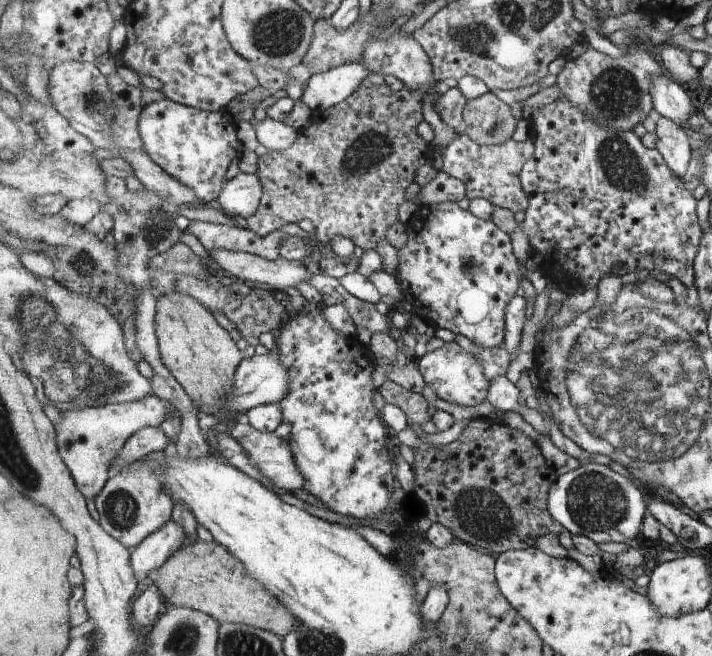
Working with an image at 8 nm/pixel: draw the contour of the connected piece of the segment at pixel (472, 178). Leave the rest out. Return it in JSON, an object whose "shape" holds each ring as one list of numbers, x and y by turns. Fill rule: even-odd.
{"shape":[[466,132,459,135,443,152,442,170,466,184,467,198,489,199,496,207,515,212,526,212,530,200,521,182,524,164,535,154,535,137,530,135,525,141,509,139,500,145,480,145]]}

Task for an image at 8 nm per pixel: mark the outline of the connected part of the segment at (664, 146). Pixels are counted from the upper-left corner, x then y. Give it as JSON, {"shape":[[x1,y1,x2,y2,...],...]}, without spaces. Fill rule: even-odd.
{"shape":[[660,117,656,122,656,133,659,137,657,149,674,173,683,178,691,162,691,151,694,147,692,135,667,117]]}

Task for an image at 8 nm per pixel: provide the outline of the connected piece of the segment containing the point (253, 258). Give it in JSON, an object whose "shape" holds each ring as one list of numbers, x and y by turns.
{"shape":[[217,249,210,255,229,274,252,285,262,282,270,284,273,290,297,288,312,275,303,261,292,261,285,257,270,261,256,254,229,249]]}

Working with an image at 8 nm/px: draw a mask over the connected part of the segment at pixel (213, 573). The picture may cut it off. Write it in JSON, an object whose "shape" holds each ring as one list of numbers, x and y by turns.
{"shape":[[189,540,158,568,154,586,162,592,168,606,203,611,216,618,221,625,243,623,274,632,280,637,287,636,302,625,276,596,247,572,241,560,215,540]]}

